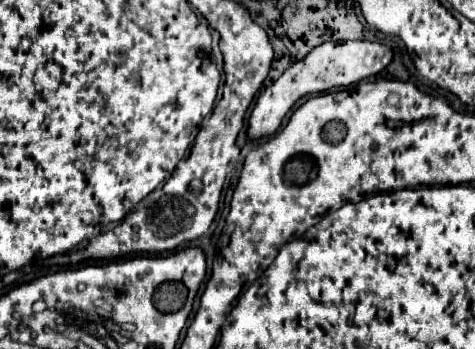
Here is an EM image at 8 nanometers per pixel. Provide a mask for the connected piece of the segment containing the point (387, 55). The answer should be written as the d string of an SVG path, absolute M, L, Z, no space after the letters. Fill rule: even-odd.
M324 42L318 48L314 48L304 60L292 64L278 80L274 80L256 100L250 120L248 120L248 140L258 140L264 136L272 136L280 126L284 116L290 112L290 108L296 104L298 98L312 94L312 92L326 92L336 86L350 86L354 82L360 82L372 74L378 74L388 66L392 60L392 50L376 44L376 42Z

